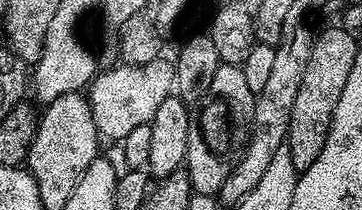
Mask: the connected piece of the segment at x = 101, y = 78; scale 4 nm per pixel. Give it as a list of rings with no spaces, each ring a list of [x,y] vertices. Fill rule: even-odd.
[[[157,60],[141,66],[117,65],[97,73],[86,90],[86,97],[96,131],[105,139],[122,140],[126,132],[138,128],[138,124],[149,124],[154,112],[173,93],[176,84],[176,72],[171,61]]]

